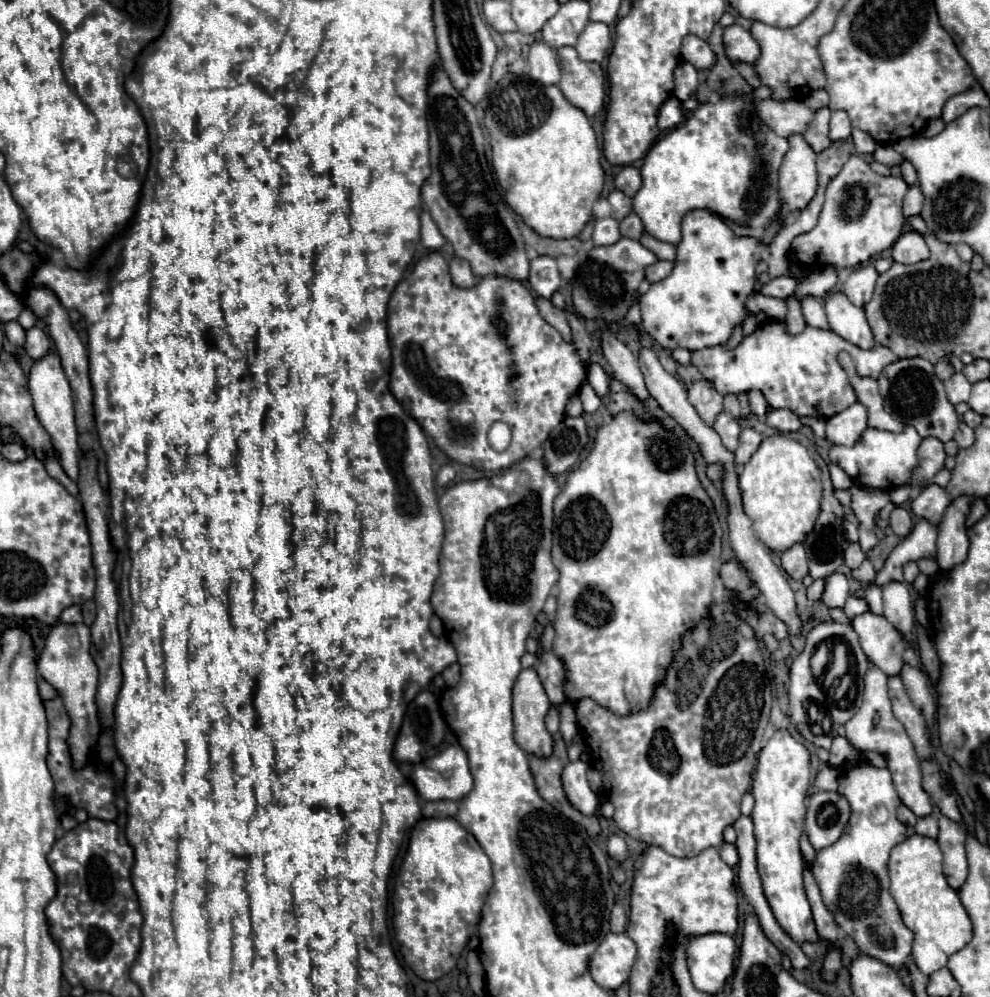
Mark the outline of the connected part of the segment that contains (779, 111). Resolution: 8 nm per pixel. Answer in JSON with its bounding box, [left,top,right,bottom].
[758,98,814,138]

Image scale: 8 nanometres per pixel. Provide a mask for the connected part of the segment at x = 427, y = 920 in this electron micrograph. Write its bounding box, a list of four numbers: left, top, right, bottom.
[392,818,492,980]

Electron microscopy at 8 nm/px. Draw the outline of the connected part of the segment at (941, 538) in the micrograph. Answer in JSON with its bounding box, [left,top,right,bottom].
[936,498,972,572]

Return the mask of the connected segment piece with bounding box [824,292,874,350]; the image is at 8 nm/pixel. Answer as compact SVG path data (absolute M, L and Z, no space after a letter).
M842 292L830 294L824 306L826 306L828 324L838 336L856 346L862 346L864 350L870 350L870 346L874 346L874 336L866 322L864 310L854 306L846 294Z

